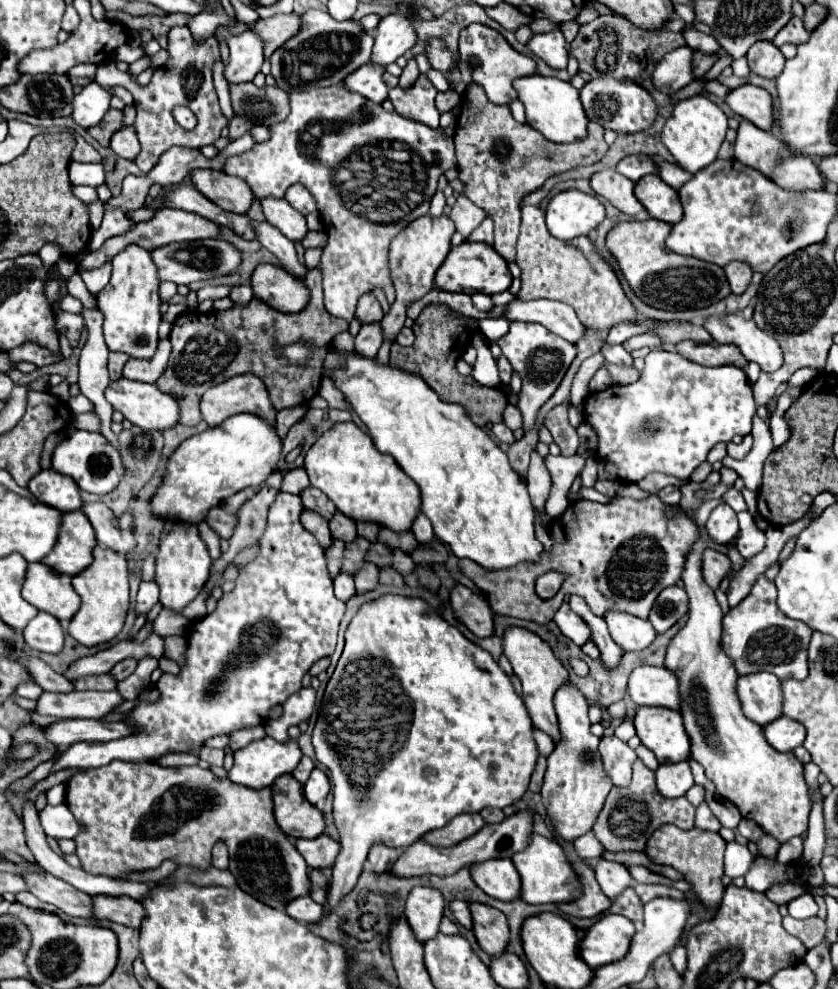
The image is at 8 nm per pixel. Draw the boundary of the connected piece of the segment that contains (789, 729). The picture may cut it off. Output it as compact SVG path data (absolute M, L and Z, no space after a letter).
M780 716L764 728L764 736L768 744L778 752L792 752L796 746L802 746L806 728L800 722L790 720L788 716Z

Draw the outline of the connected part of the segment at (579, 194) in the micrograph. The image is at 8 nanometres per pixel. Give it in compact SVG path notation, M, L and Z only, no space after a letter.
M582 190L558 192L546 208L546 226L558 240L572 240L588 234L604 220L604 206L592 194Z

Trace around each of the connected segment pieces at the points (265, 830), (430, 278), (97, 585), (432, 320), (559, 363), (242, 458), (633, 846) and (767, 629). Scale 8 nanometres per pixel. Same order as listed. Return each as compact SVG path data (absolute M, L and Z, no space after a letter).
M114 760L108 766L76 772L68 780L64 802L82 826L82 832L74 838L76 856L80 858L82 870L90 874L120 878L132 870L158 868L166 858L172 858L178 864L206 868L212 846L218 840L224 840L230 850L230 872L236 876L236 882L244 892L280 910L286 900L310 892L308 864L276 824L270 788L246 788L230 782L228 778L218 778L208 768L200 766L162 768L154 762Z
M422 216L416 218L412 224L408 224L390 244L390 268L392 268L392 278L394 278L394 288L396 288L396 302L392 304L390 312L382 318L382 328L384 336L394 338L400 328L404 326L406 320L406 310L412 302L418 298L426 296L434 288L434 274L440 268L440 264L446 260L450 252L450 238L456 232L454 222L448 216L432 218L432 216Z
M96 546L94 564L90 564L86 572L80 572L78 576L74 576L72 582L74 582L72 584L74 590L82 598L82 604L68 626L68 634L84 646L98 646L98 644L114 640L124 628L124 620L130 606L126 558L118 552L112 552L110 548Z
M434 304L424 308L424 312L414 320L414 344L404 348L400 344L392 344L390 350L390 362L392 366L404 366L406 370L412 370L416 374L420 374L426 384L440 396L440 400L446 402L458 402L466 408L466 412L470 414L470 418L474 420L474 424L484 426L486 422L502 422L502 412L508 406L508 396L504 394L502 388L488 388L478 384L472 378L464 378L456 372L456 358L448 358L448 354L442 354L442 332L472 332L470 326L450 318L450 308L442 306L442 304Z
M510 322L510 330L498 340L498 346L502 348L502 354L506 354L506 358L510 360L512 368L522 376L522 390L520 394L510 396L510 402L520 408L524 416L524 428L532 428L536 424L536 414L540 406L554 394L570 362L574 360L576 346L542 328L542 324L528 322Z
M234 414L216 428L184 440L168 460L164 482L152 498L152 510L166 520L202 522L206 508L248 486L260 486L274 472L282 454L282 438L274 424L256 414Z
M636 760L630 786L610 790L592 832L608 852L644 852L646 840L662 824L676 824L682 830L690 830L694 826L694 812L696 808L686 798L664 798L656 788L654 772L644 762Z
M760 576L752 592L726 614L726 624L722 624L722 642L732 656L736 672L740 676L754 672L772 672L780 680L808 676L808 642L812 638L812 628L798 620L782 616L776 606L776 586Z

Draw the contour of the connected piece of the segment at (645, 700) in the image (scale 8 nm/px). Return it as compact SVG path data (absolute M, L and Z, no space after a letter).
M638 666L630 674L628 692L638 706L664 706L678 710L680 680L666 666Z

